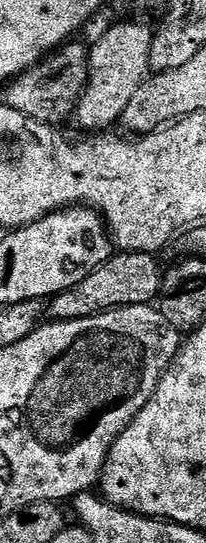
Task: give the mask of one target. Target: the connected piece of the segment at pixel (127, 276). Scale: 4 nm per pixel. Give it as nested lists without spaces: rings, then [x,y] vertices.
[[[115,253],[103,266],[94,267],[93,272],[83,278],[80,284],[49,299],[49,317],[67,322],[90,318],[104,310],[115,310],[118,306],[145,306],[153,303],[162,289],[164,273],[163,267],[158,267],[158,260],[152,254]]]

